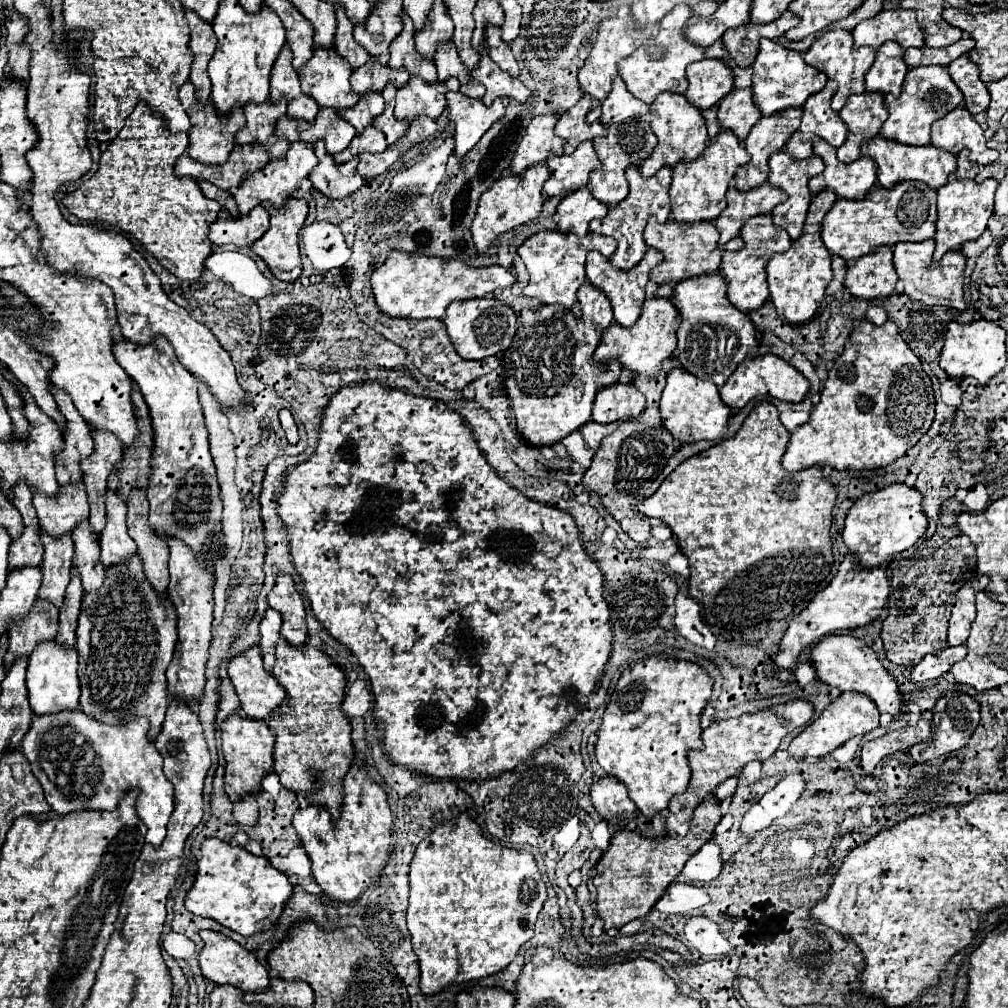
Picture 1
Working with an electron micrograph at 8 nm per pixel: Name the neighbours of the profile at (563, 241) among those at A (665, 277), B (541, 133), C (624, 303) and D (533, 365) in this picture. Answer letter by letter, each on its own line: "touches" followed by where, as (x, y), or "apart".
A: apart
B: apart
C: touches (586, 259)
D: touches (565, 309)

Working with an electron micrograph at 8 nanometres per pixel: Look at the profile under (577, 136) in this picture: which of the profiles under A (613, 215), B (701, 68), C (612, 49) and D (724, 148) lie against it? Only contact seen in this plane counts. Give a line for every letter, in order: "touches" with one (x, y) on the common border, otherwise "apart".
A: apart
B: apart
C: touches (590, 96)
D: apart

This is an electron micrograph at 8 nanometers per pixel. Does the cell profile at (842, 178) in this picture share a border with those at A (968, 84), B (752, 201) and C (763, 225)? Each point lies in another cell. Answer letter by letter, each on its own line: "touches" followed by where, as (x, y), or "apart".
A: apart
B: apart
C: apart

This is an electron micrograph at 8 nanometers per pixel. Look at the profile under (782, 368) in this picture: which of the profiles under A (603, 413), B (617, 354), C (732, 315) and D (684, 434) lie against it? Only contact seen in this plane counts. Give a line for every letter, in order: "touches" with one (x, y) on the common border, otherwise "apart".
A: apart
B: apart
C: touches (736, 367)
D: touches (723, 401)

